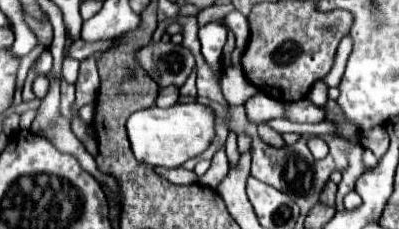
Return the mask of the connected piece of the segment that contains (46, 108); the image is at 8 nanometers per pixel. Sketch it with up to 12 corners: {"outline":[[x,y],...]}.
{"outline":[[52,82],[30,130],[76,156],[86,172],[114,192],[114,178],[98,172],[94,156],[60,114],[60,86]]}

